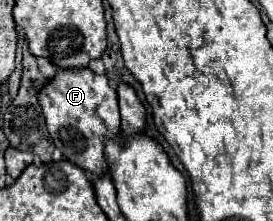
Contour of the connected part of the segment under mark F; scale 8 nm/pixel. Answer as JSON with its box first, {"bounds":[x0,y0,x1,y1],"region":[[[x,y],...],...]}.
{"bounds":[37,67,119,177],"region":[[[87,67],[59,69],[57,75],[43,85],[37,99],[47,121],[47,131],[65,159],[97,177],[103,175],[107,171],[103,141],[119,133],[119,107],[111,81]]]}

